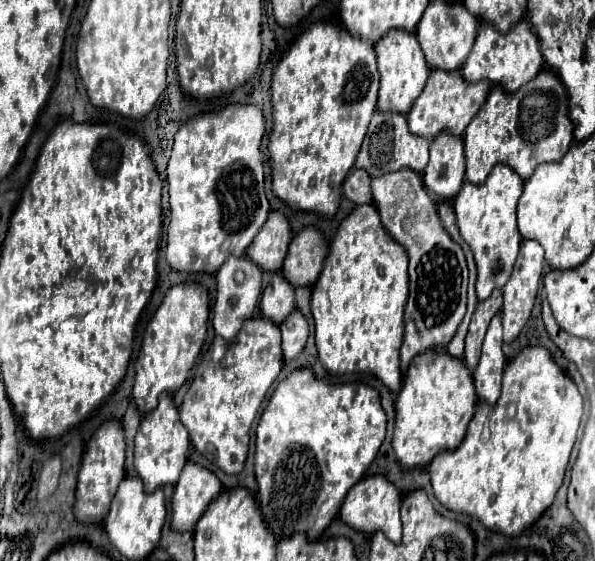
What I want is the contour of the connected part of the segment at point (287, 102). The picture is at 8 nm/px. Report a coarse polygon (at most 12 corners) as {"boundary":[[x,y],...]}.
{"boundary":[[314,23],[278,61],[272,189],[332,217],[378,99],[374,43]]}

